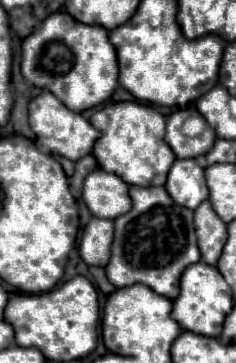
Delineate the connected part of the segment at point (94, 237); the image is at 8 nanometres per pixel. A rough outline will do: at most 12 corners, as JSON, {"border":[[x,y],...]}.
{"border":[[93,217],[83,229],[81,257],[105,267],[111,257],[113,221]]}

